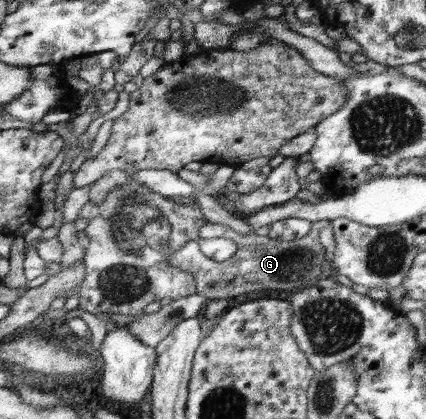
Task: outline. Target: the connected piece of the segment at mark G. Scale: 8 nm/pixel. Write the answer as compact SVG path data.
M326 220L314 222L305 236L282 241L253 232L243 236L227 225L205 221L199 228L200 238L229 238L236 242L237 251L231 260L218 262L205 256L199 250L199 243L197 243L199 239L191 239L180 249L168 254L168 263L183 272L192 274L196 280L196 292L205 298L228 299L245 292L269 290L269 288L280 291L284 296L302 288L309 288L321 278L323 272L321 266L326 262L326 258L325 248L319 241L319 232L328 224L330 221Z

